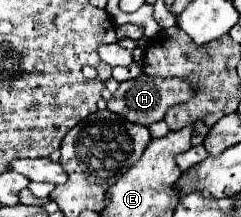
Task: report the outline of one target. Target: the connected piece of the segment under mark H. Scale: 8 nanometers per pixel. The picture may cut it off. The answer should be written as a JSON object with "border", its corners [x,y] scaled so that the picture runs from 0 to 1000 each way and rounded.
{"border":[[[585,346],[568,364],[519,373],[485,401],[485,419],[461,438],[461,456],[444,465],[444,502],[461,502],[469,521],[485,521],[494,539],[568,567],[568,576],[627,576],[643,558],[668,558],[693,521],[693,502],[726,475],[751,475],[768,456],[793,456],[793,410],[776,392],[776,373],[759,364],[668,364],[668,355],[618,355],[618,346]]]}

